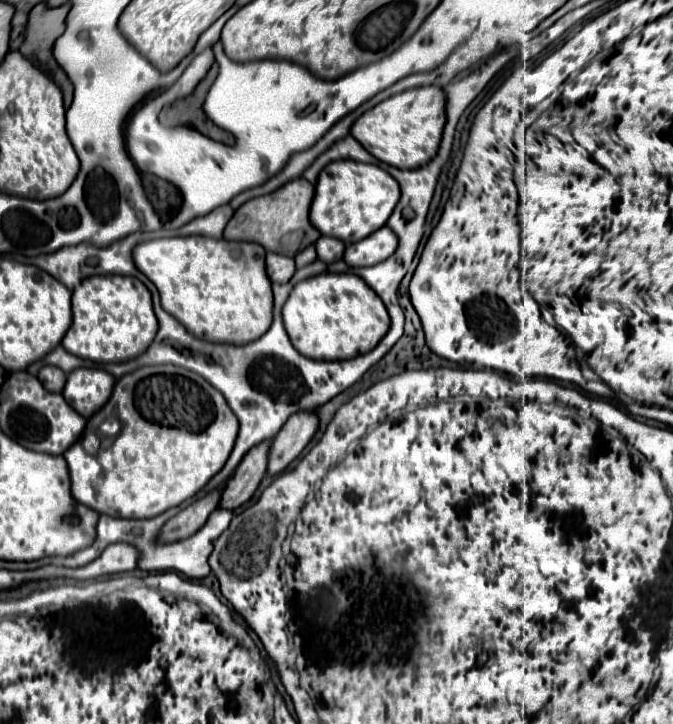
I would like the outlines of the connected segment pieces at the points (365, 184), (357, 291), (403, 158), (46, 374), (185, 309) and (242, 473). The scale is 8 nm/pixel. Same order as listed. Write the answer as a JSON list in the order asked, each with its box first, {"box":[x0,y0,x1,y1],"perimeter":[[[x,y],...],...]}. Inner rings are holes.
[{"box":[310,161,400,243],"perimeter":[[[356,161],[328,163],[316,183],[316,193],[310,205],[310,221],[322,235],[340,237],[344,243],[360,241],[386,223],[400,199],[398,183],[378,165]]]},{"box":[282,273,390,359],"perimeter":[[[320,273],[294,285],[282,309],[292,345],[310,359],[352,359],[368,353],[390,329],[390,317],[380,297],[352,273]]]},{"box":[350,87,446,169],"perimeter":[[[416,87],[392,95],[366,111],[350,129],[350,135],[376,159],[398,169],[416,169],[426,165],[438,151],[446,123],[446,93],[440,87]]]},{"box":[38,365,66,393],"perimeter":[[[46,365],[46,367],[42,367],[42,369],[38,371],[38,377],[40,377],[40,383],[42,383],[48,391],[52,391],[52,393],[62,393],[66,375],[64,375],[60,369],[56,369],[56,367],[52,367],[52,365]]]},{"box":[134,235,272,345],"perimeter":[[[202,235],[188,237],[162,237],[142,241],[134,247],[134,265],[156,285],[164,311],[172,313],[194,337],[212,343],[244,345],[262,337],[272,323],[272,289],[264,271],[264,247],[246,241],[226,241]]]},{"box":[220,439,272,509],"perimeter":[[[272,439],[252,447],[250,453],[246,453],[244,461],[236,467],[234,475],[228,481],[228,489],[224,491],[220,507],[224,509],[238,509],[246,501],[252,499],[258,485],[262,483],[266,469],[268,469],[268,453],[272,447]]]}]

